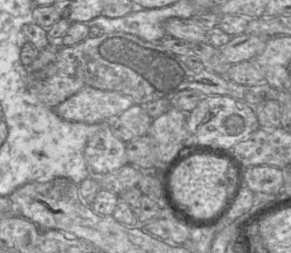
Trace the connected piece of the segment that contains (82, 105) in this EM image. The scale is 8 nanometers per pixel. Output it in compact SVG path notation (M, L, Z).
M84 86L53 110L66 121L99 124L110 122L133 104L130 97L120 92Z

